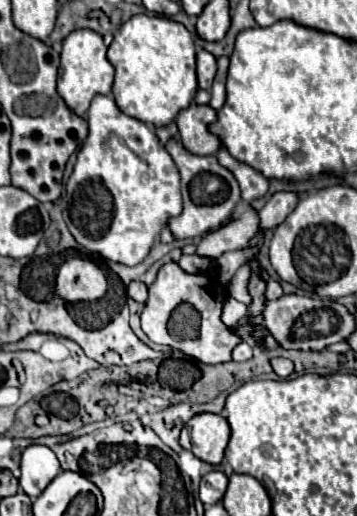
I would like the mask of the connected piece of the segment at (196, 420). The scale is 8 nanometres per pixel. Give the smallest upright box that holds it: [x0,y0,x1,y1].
[181,413,229,465]

